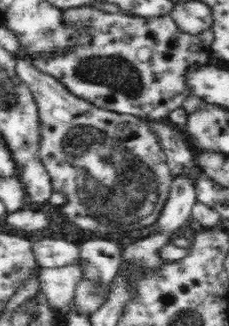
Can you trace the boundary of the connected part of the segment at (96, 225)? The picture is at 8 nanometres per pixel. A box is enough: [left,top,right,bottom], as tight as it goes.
[16,57,175,235]

